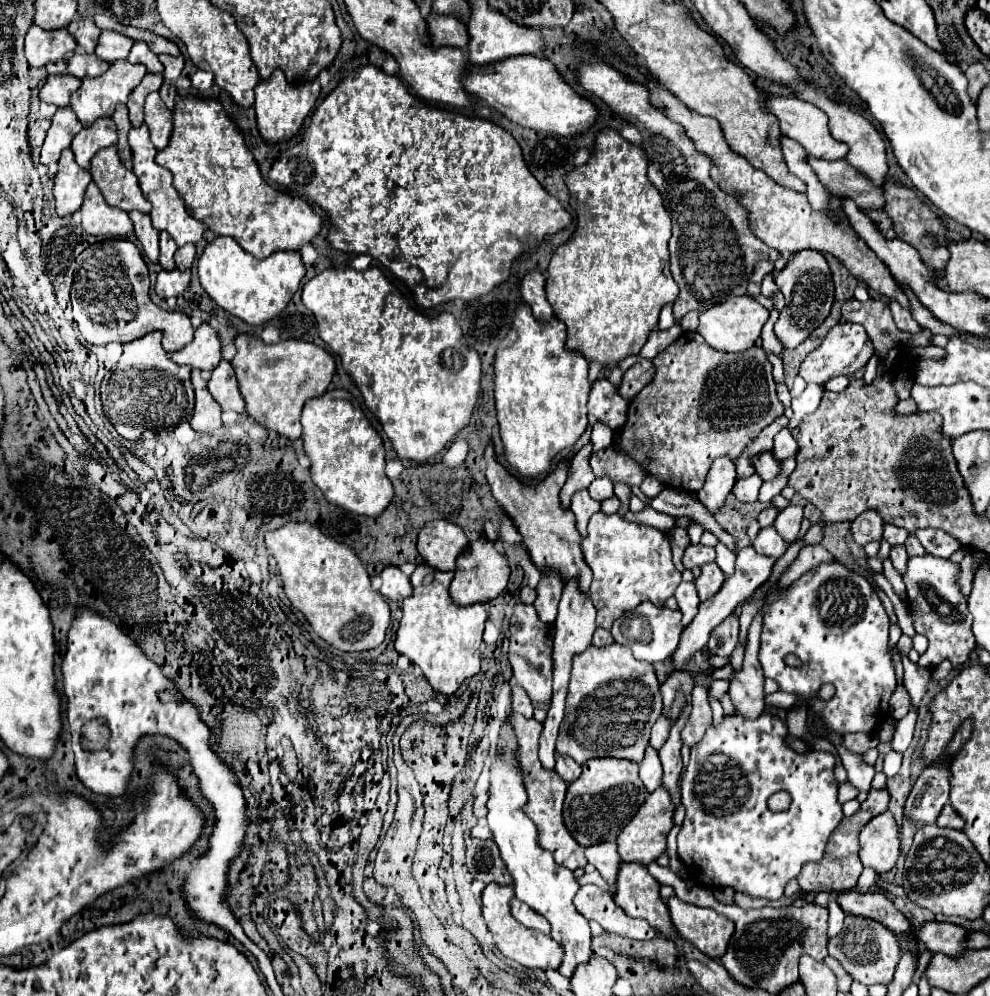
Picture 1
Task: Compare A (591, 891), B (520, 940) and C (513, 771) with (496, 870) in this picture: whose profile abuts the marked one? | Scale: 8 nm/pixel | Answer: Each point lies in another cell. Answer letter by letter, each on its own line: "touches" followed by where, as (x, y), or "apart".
A: apart
B: touches (498, 883)
C: touches (498, 850)

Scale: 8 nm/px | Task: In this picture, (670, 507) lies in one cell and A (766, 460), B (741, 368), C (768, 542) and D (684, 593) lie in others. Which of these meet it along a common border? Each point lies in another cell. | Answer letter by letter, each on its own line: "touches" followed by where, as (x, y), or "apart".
A: apart
B: touches (677, 489)
C: apart
D: apart

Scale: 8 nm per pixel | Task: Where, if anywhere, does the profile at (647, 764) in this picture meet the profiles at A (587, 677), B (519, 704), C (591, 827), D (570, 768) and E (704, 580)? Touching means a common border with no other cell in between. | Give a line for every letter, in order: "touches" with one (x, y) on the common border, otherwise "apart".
A: touches (644, 753)
B: apart
C: touches (641, 780)
D: apart
E: apart

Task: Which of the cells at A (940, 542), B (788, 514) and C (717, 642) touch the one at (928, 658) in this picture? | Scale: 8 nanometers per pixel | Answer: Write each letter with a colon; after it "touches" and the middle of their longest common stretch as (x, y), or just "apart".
A: touches (937, 556)
B: apart
C: apart

